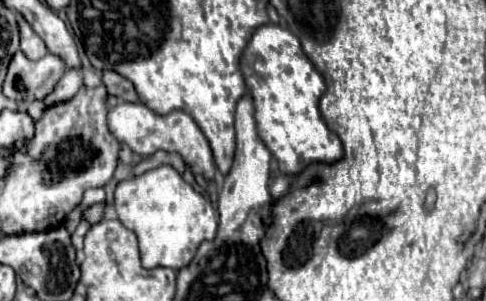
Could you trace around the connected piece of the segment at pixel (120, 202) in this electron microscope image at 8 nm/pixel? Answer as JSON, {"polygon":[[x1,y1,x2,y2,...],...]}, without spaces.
{"polygon":[[163,165,161,169,151,169,149,173,143,173,141,177,129,177,127,181,119,183,115,189,115,211,119,215,119,221,131,229,137,239,139,239,139,249,141,249,141,265,145,269,155,269,155,267,169,267,173,271,179,271,187,267,199,245,203,241,213,241,217,233,217,223,219,215,213,209,211,201,207,201,201,193,197,193,173,167]]}

